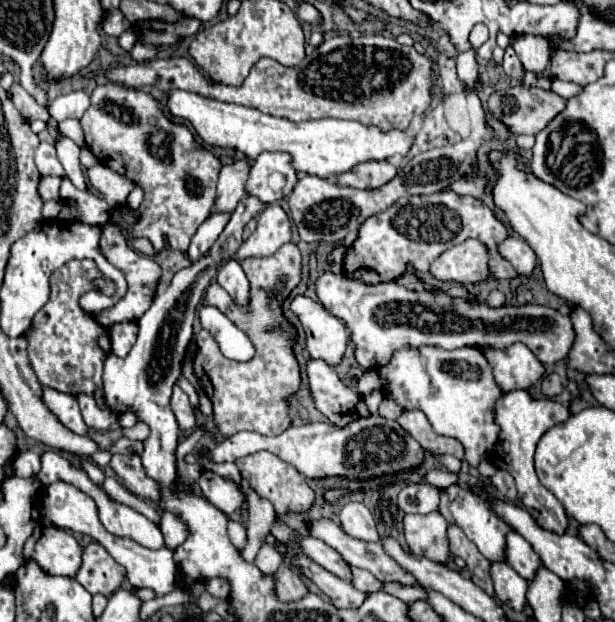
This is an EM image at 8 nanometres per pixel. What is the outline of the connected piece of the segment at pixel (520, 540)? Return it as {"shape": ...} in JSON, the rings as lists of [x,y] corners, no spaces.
{"shape":[[[510,531],[506,535],[506,563],[510,563],[510,567],[528,581],[528,577],[532,577],[532,569],[536,569],[536,565],[542,565],[540,557],[536,557],[532,545],[528,545],[528,541],[524,541],[524,537],[520,537],[518,533]]]}

